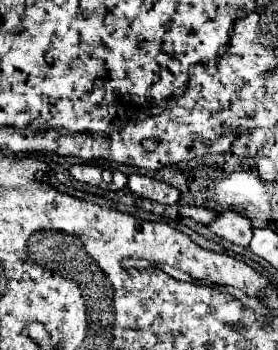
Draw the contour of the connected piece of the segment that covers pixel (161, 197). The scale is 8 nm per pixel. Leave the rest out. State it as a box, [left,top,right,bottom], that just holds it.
[127,175,179,205]

